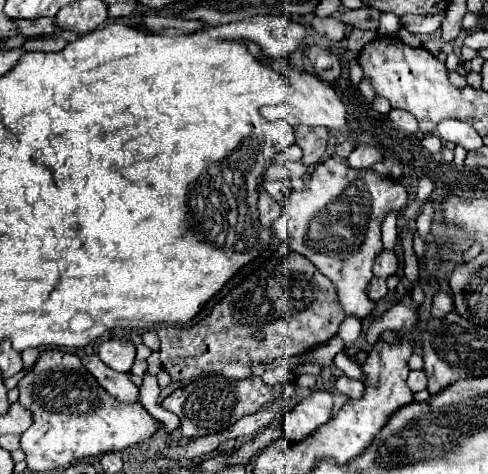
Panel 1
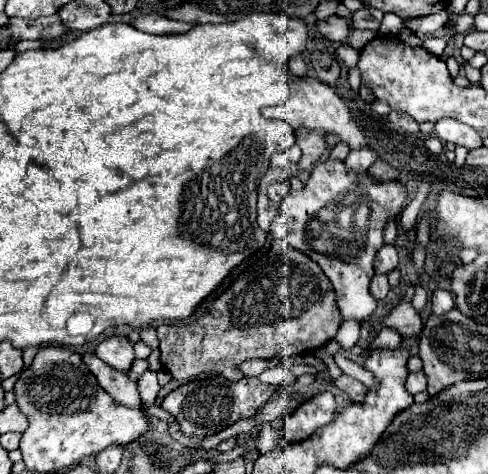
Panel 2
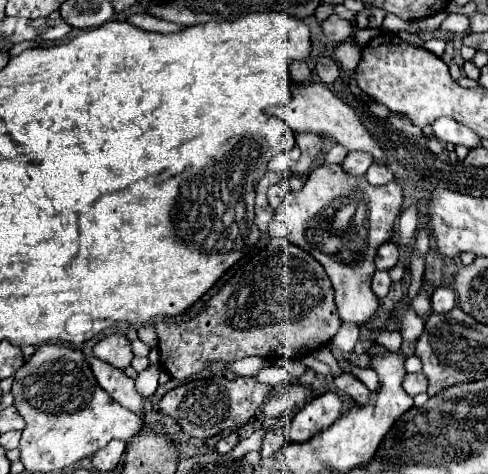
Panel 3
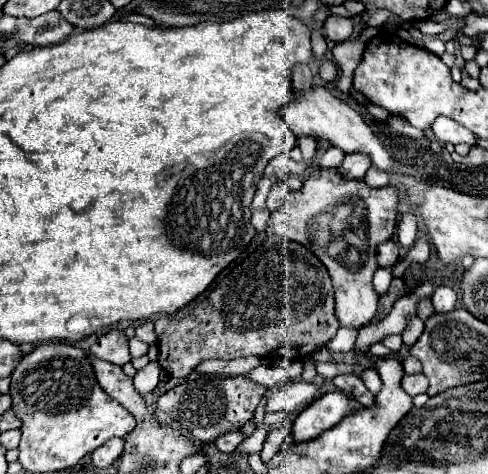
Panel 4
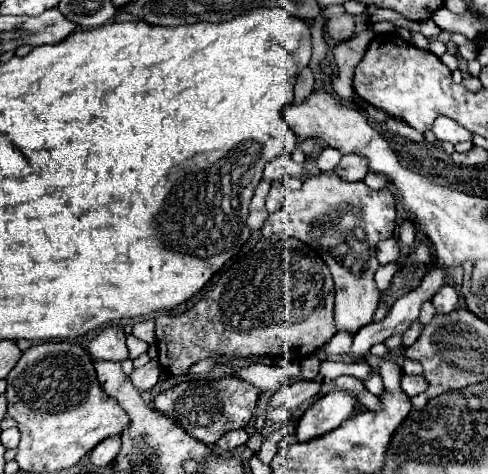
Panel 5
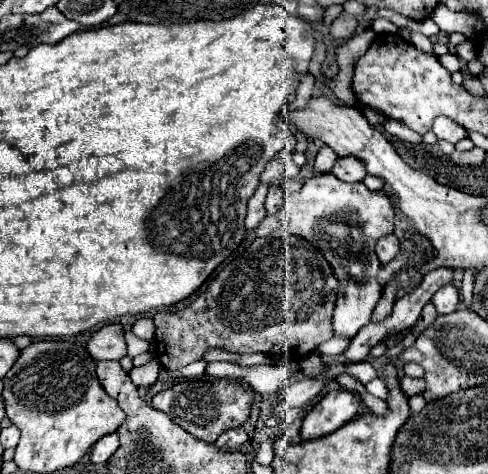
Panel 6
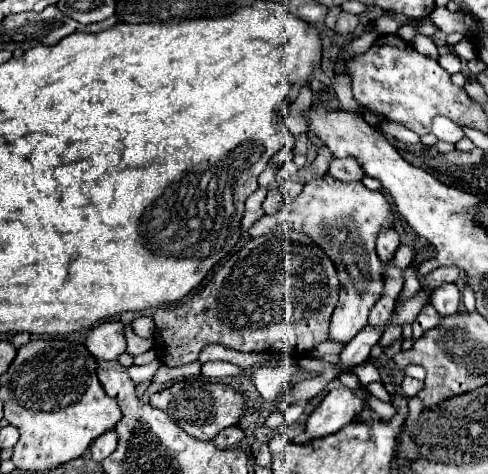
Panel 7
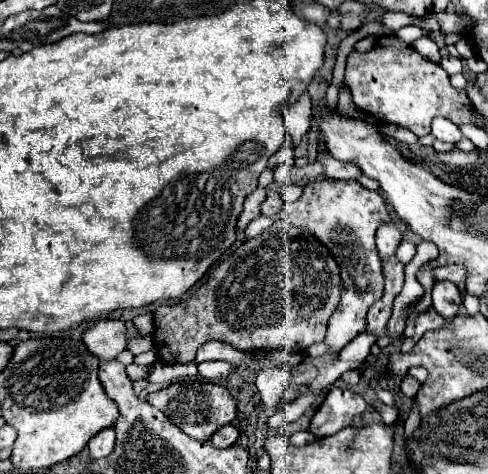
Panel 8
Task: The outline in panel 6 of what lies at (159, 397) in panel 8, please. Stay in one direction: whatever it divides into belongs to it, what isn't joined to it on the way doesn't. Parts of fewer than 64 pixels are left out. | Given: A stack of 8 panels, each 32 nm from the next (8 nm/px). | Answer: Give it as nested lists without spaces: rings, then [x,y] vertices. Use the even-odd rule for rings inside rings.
[[[230,378],[178,382],[176,386],[164,390],[152,398],[152,406],[156,410],[166,412],[180,428],[184,428],[194,438],[204,440],[208,444],[214,444],[222,432],[240,428],[248,420],[252,404],[254,404],[254,390],[250,386],[244,386],[242,382],[236,382]]]

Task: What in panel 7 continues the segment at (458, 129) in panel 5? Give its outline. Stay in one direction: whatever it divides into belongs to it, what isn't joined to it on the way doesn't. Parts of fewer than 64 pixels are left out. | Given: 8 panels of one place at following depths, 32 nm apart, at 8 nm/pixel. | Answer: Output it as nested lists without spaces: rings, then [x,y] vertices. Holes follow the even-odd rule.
[[[434,118],[432,122],[432,132],[438,136],[438,140],[444,140],[444,142],[450,142],[450,144],[456,144],[458,140],[464,138],[464,132],[458,124],[454,124],[452,120],[448,118]]]

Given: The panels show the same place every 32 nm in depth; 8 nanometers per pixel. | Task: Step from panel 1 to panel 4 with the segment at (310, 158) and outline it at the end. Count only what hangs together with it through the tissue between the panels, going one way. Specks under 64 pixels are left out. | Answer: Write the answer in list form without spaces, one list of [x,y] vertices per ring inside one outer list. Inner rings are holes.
[[[300,136],[298,138],[298,148],[302,150],[302,168],[308,168],[308,164],[314,160],[316,152],[318,152],[318,138],[312,138],[312,136]]]

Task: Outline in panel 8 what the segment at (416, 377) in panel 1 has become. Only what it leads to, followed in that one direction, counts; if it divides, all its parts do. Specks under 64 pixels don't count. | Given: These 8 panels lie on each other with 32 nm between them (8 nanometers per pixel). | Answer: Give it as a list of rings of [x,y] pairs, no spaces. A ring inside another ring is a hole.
[[[404,376],[402,378],[402,382],[400,382],[400,392],[406,396],[406,398],[414,398],[416,396],[416,392],[420,390],[420,382],[418,380],[414,380],[412,376]]]

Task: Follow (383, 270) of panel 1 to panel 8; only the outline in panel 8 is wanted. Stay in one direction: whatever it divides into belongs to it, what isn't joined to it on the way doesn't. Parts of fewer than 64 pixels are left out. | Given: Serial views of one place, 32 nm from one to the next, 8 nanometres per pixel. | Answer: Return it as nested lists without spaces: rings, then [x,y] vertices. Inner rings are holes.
[[[382,224],[380,228],[378,228],[378,234],[376,234],[376,246],[378,246],[378,256],[382,258],[382,260],[386,260],[388,256],[392,256],[394,252],[396,252],[396,248],[398,248],[398,244],[400,244],[400,240],[402,240],[402,234],[400,234],[400,230],[396,228],[396,224]]]

